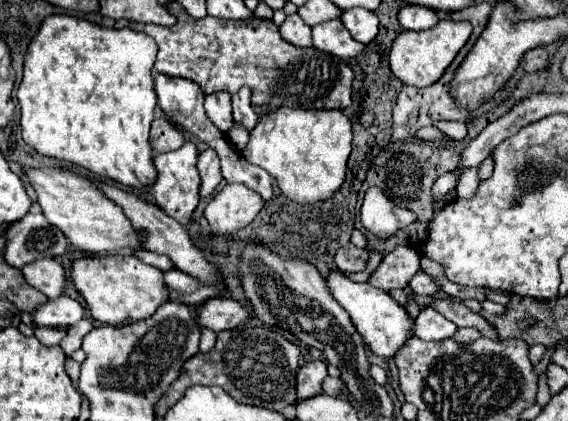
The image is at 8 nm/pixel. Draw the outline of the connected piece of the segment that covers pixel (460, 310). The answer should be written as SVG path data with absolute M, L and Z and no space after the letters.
M436 298L434 304L432 304L432 308L436 308L442 316L446 316L456 326L472 326L472 328L478 328L484 338L498 340L494 326L488 324L480 314L468 310L462 302L456 302L456 300L450 300L450 298L446 298L446 300Z

